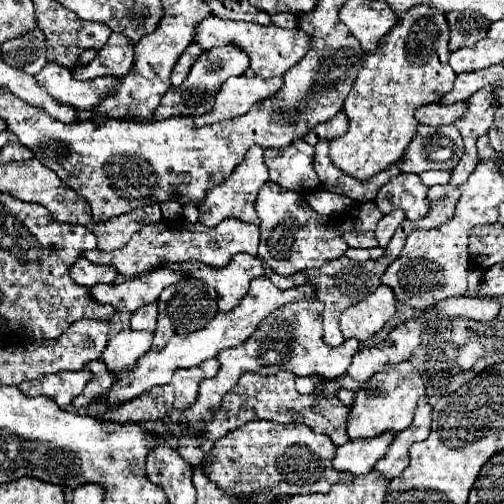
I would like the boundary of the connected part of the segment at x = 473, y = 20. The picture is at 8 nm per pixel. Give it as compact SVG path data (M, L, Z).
M471 11L447 13L447 23L451 31L449 51L475 45L487 35L487 29L489 29L489 21L479 17L479 13L471 13Z

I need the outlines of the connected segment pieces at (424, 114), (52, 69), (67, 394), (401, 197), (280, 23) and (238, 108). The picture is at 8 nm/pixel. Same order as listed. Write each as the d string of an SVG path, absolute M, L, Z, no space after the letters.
M455 103L455 105L425 105L423 109L415 111L415 119L423 125L451 125L467 111L467 103Z
M47 61L45 67L37 73L39 85L43 85L55 99L69 103L77 109L93 111L105 97L111 97L119 91L119 79L113 75L95 77L89 81L77 81L71 69Z
M89 367L81 369L79 373L55 373L51 377L41 377L39 381L29 381L23 387L19 385L21 393L35 397L35 395L47 395L57 401L57 405L63 409L67 407L77 395L83 393L85 385L93 379L93 373Z
M401 173L393 179L389 179L377 193L375 203L383 213L391 213L393 209L403 209L407 213L407 219L419 221L423 219L431 205L427 201L429 187L423 185L419 175L407 175Z
M277 13L277 15L273 15L273 23L275 23L277 27L295 29L297 23L299 23L299 19L297 19L297 15L291 15L291 13Z
M231 77L217 93L215 107L211 113L197 117L197 125L211 125L217 121L233 119L247 113L255 103L273 97L283 87L283 77L261 79L261 77Z

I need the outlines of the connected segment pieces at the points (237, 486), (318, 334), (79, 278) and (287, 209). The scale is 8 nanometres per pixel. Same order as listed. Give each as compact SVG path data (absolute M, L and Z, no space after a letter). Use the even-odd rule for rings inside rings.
M251 421L215 441L201 465L203 473L207 473L219 489L231 495L251 497L251 493L259 493L259 489L275 489L275 493L283 495L305 495L327 493L331 485L353 479L351 475L345 479L331 469L333 455L335 447L331 447L327 437L317 435L299 423L279 425L271 421Z
M311 299L311 301L295 301L289 305L283 305L275 313L271 313L267 319L263 319L257 327L257 331L239 347L225 349L217 355L221 369L217 377L207 379L199 387L199 397L187 413L171 413L165 425L169 425L173 437L195 437L197 431L203 429L205 421L211 417L211 409L215 405L221 405L221 399L227 391L231 391L239 377L247 371L255 373L269 373L275 375L279 371L293 371L295 375L319 375L325 379L341 377L347 367L351 365L351 359L359 351L359 341L347 339L341 347L327 347L323 343L323 301Z
M81 257L77 261L77 265L71 269L71 277L79 285L93 287L97 283L115 283L119 273L111 265L95 265L95 263L87 261L85 257Z
M265 183L257 197L257 215L261 219L259 259L279 275L293 275L299 271L321 267L327 261L339 259L347 251L347 243L341 233L329 223L327 217L315 213L303 199L303 195L279 189L279 185Z

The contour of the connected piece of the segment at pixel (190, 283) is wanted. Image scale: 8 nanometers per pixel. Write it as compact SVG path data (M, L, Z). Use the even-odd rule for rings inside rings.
M185 277L177 285L163 289L159 297L159 321L155 329L153 339L153 351L159 351L167 345L171 335L175 333L187 333L187 331L199 331L207 325L211 317L217 315L217 291L209 285L205 285L201 279Z

